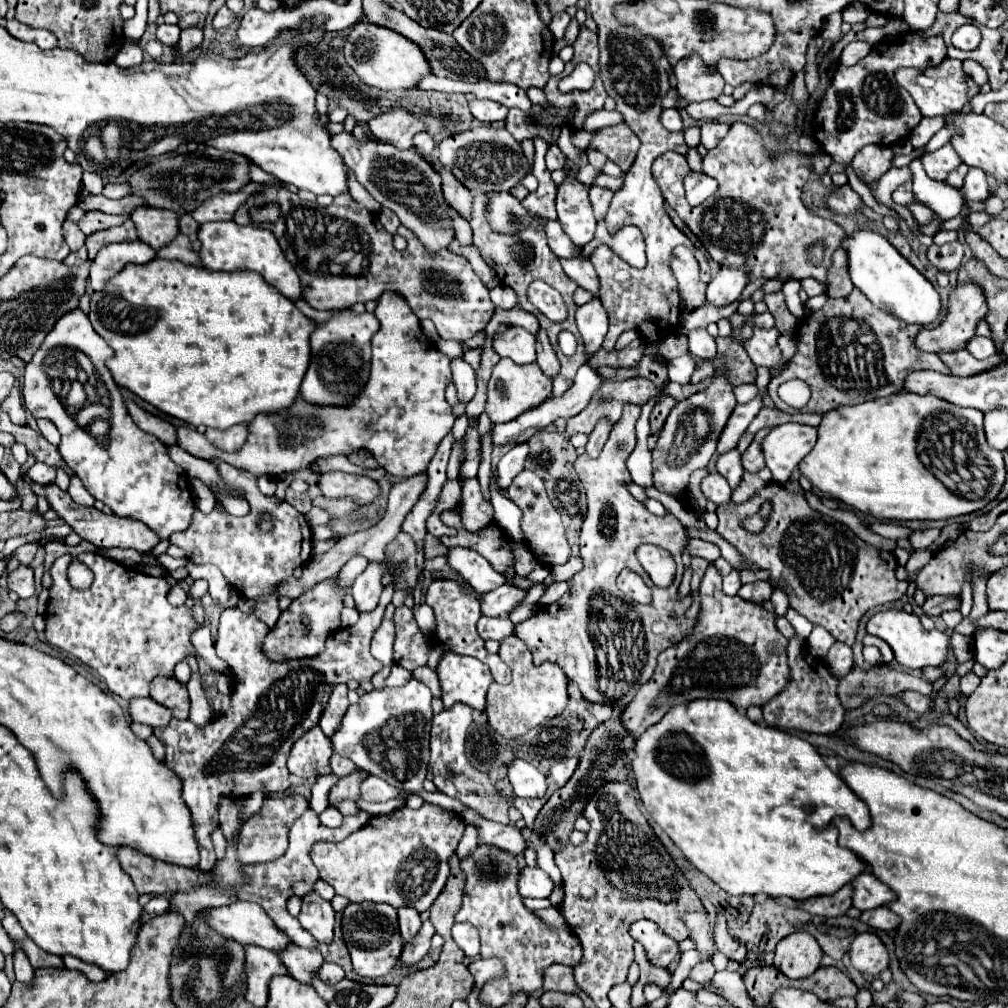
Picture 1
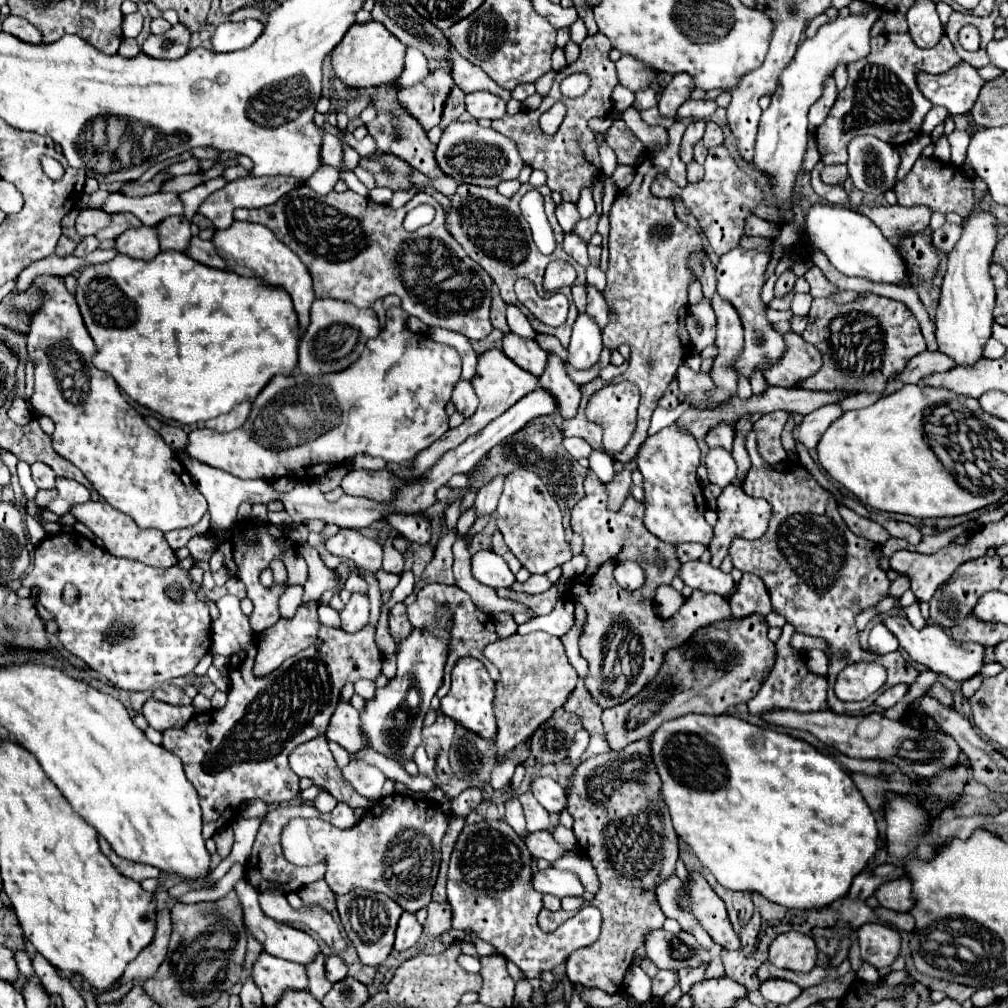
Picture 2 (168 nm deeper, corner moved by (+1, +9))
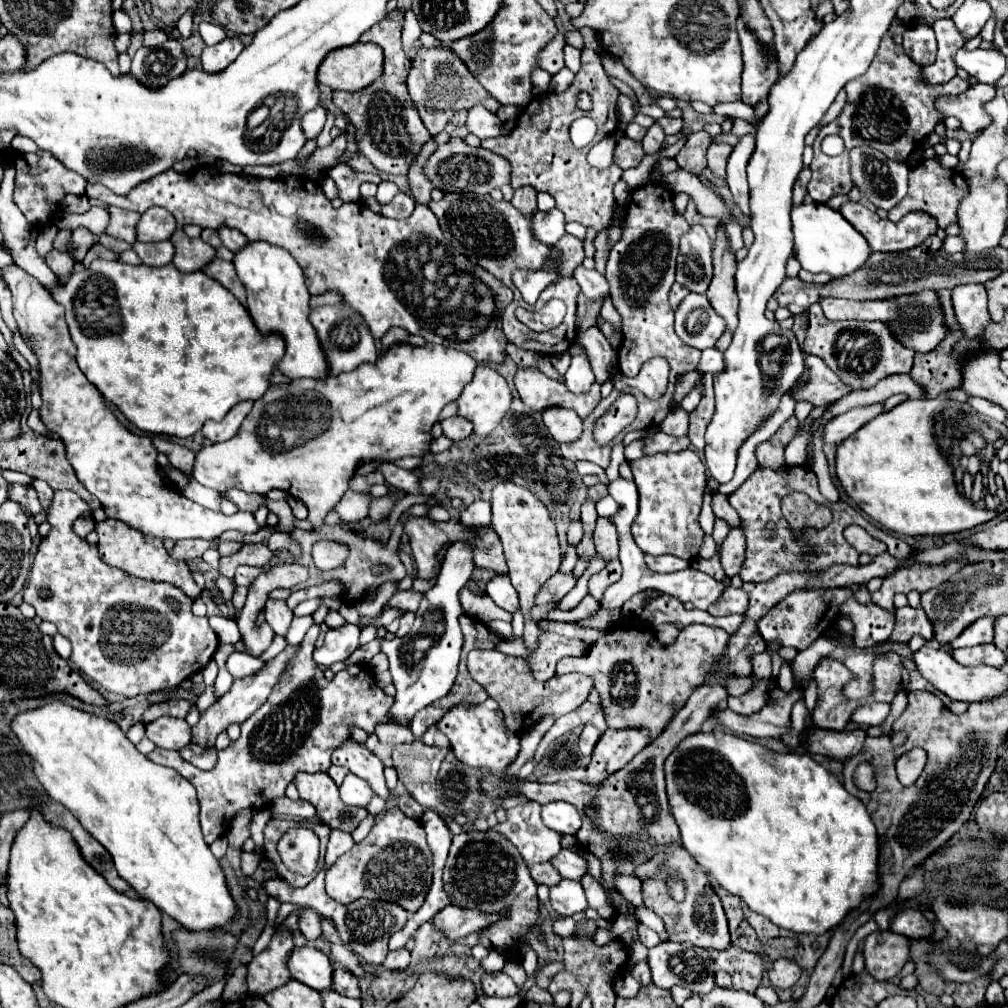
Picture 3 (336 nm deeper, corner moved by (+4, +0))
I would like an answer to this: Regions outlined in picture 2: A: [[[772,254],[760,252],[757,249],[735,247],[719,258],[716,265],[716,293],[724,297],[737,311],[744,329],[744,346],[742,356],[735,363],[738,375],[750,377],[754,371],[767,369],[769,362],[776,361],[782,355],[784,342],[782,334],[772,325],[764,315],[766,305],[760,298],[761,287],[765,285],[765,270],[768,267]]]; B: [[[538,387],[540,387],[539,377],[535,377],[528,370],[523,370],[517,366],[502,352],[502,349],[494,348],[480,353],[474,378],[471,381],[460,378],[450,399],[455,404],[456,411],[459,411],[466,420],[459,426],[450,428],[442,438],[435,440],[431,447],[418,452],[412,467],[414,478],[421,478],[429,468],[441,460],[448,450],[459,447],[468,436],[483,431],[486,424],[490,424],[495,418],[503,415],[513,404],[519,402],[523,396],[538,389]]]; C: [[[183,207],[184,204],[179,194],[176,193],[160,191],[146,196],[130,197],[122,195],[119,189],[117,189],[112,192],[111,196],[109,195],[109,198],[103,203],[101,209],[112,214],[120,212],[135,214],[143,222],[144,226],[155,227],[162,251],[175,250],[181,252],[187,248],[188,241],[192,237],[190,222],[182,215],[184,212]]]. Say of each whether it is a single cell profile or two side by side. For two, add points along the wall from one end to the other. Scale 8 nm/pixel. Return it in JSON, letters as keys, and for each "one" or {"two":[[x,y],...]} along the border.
{"A":"one","B":{"two":[[470,381],[478,404],[474,412],[466,418]]},"C":{"two":[[181,215],[169,215],[153,226]]}}

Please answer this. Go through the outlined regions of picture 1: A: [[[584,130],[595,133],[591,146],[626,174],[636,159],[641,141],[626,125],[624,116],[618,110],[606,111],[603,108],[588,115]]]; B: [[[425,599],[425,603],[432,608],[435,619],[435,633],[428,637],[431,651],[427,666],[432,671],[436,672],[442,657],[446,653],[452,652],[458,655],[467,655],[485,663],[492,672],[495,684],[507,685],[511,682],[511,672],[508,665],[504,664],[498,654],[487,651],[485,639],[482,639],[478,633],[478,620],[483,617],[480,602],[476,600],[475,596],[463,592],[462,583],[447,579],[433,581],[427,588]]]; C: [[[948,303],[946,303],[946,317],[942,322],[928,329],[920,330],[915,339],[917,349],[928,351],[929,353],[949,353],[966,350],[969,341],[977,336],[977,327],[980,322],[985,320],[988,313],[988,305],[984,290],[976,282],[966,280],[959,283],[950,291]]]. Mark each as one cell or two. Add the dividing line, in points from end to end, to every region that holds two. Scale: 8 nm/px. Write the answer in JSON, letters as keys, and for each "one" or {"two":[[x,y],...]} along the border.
{"A":{"two":[[623,122],[603,126],[594,132]]},"B":"one","C":"one"}

